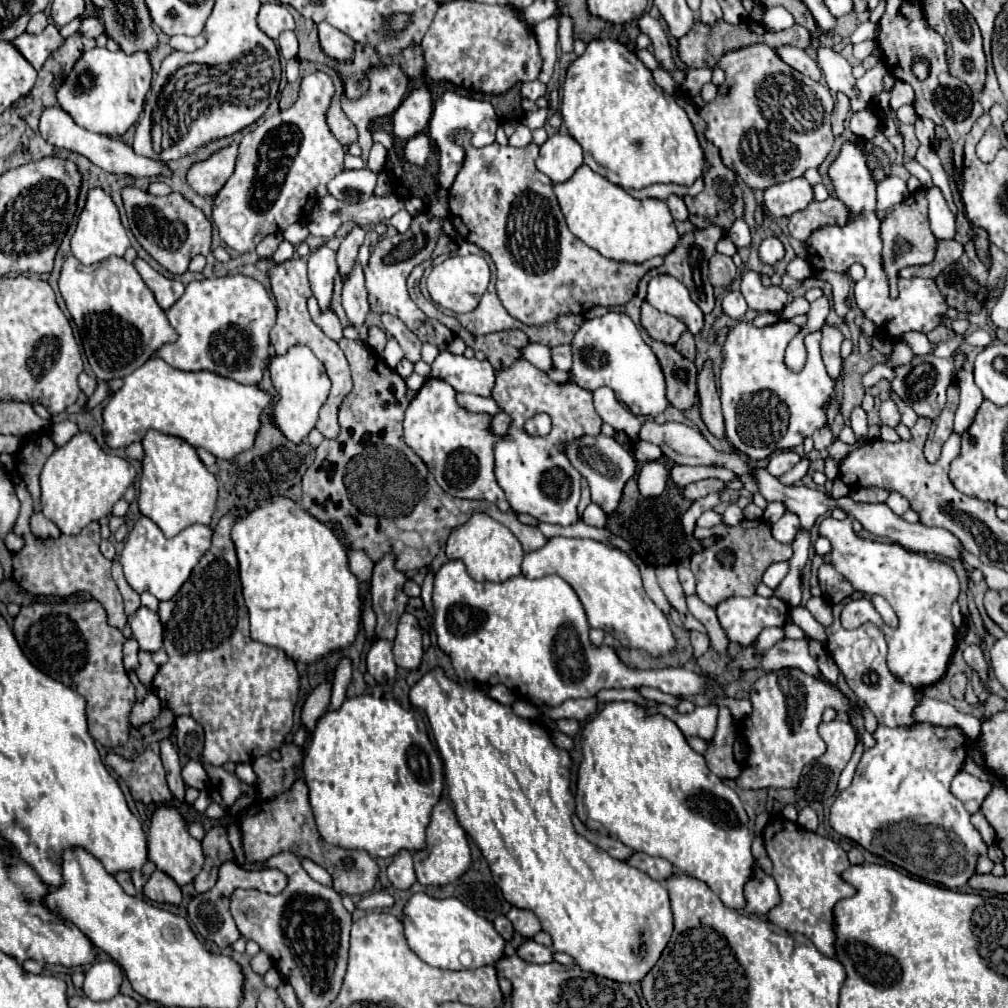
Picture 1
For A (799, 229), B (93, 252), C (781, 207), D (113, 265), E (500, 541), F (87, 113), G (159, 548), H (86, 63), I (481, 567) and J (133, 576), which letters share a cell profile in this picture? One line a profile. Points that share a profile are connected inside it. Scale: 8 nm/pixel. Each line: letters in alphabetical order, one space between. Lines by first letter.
A
B
C
D
E I
F H
G J

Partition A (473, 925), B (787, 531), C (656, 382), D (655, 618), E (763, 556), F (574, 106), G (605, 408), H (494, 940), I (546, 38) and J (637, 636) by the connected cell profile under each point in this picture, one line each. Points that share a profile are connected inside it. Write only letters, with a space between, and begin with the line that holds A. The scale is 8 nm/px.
A H
B
C
D J
E
F
G
I

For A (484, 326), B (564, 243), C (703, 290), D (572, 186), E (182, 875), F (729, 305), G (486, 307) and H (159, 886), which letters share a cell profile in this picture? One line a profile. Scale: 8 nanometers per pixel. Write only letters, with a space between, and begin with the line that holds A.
A G
B
C
D
E
F
H

